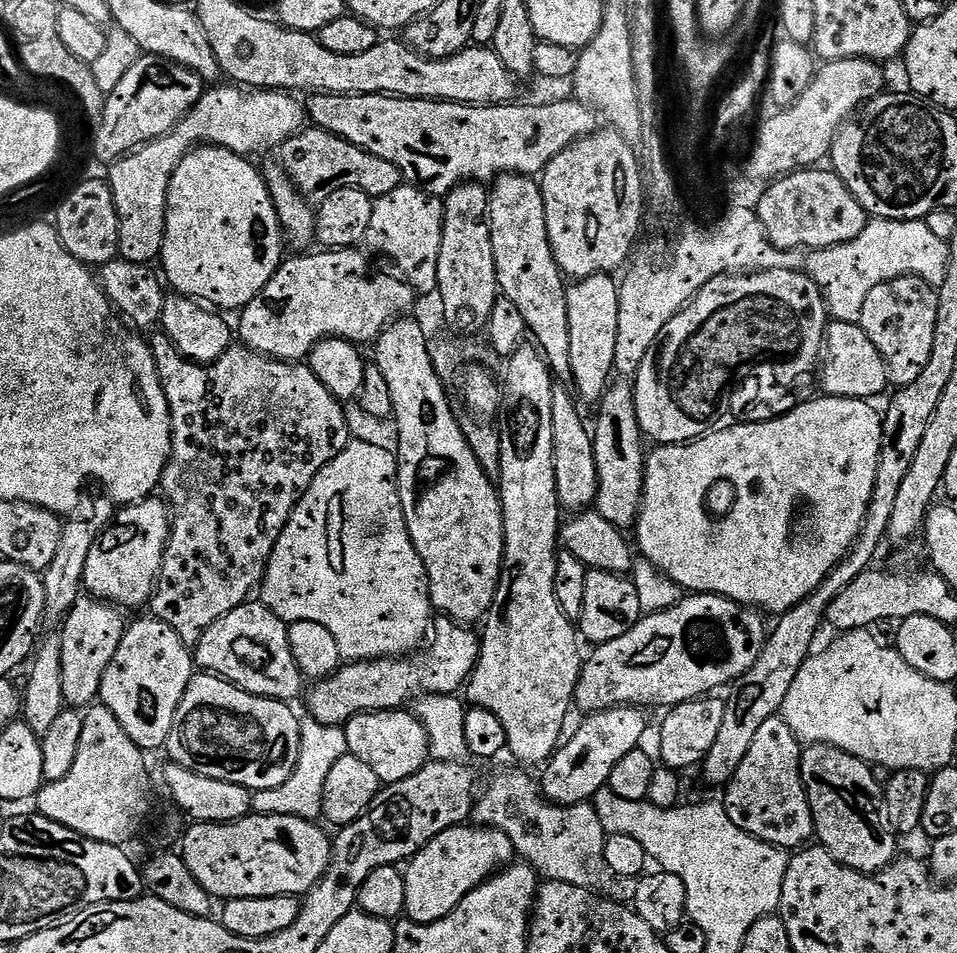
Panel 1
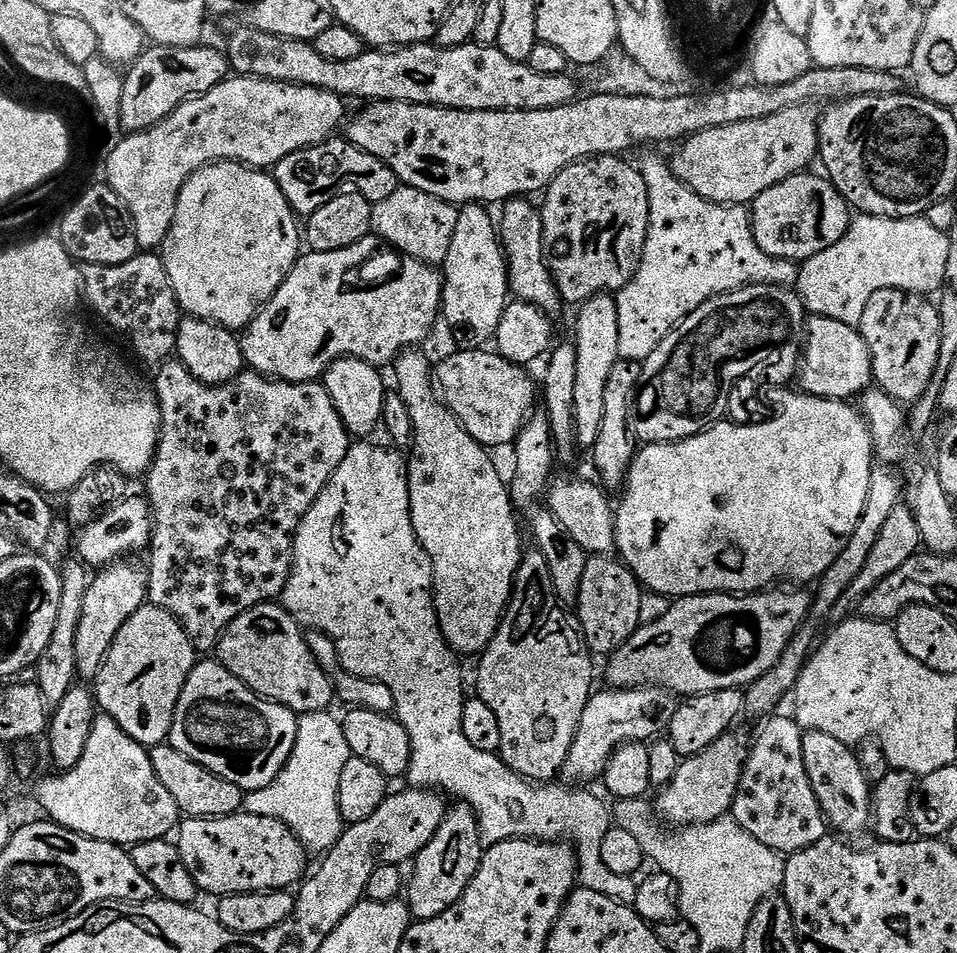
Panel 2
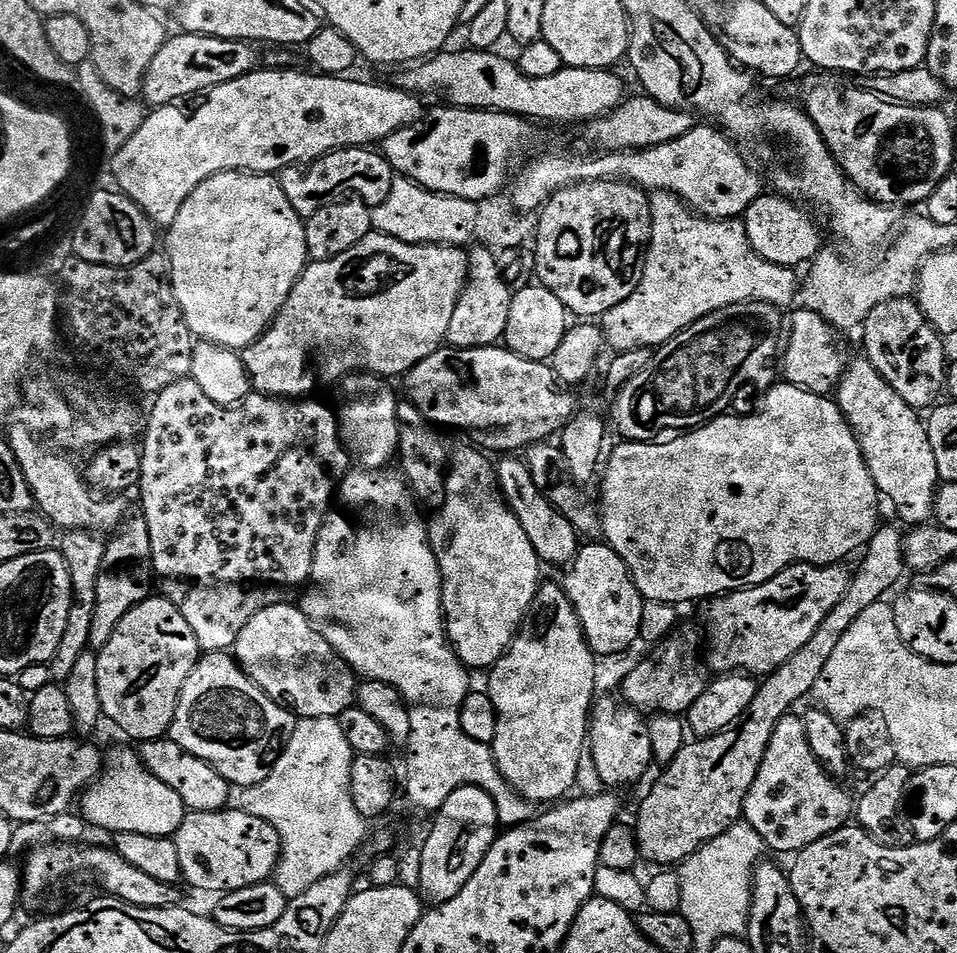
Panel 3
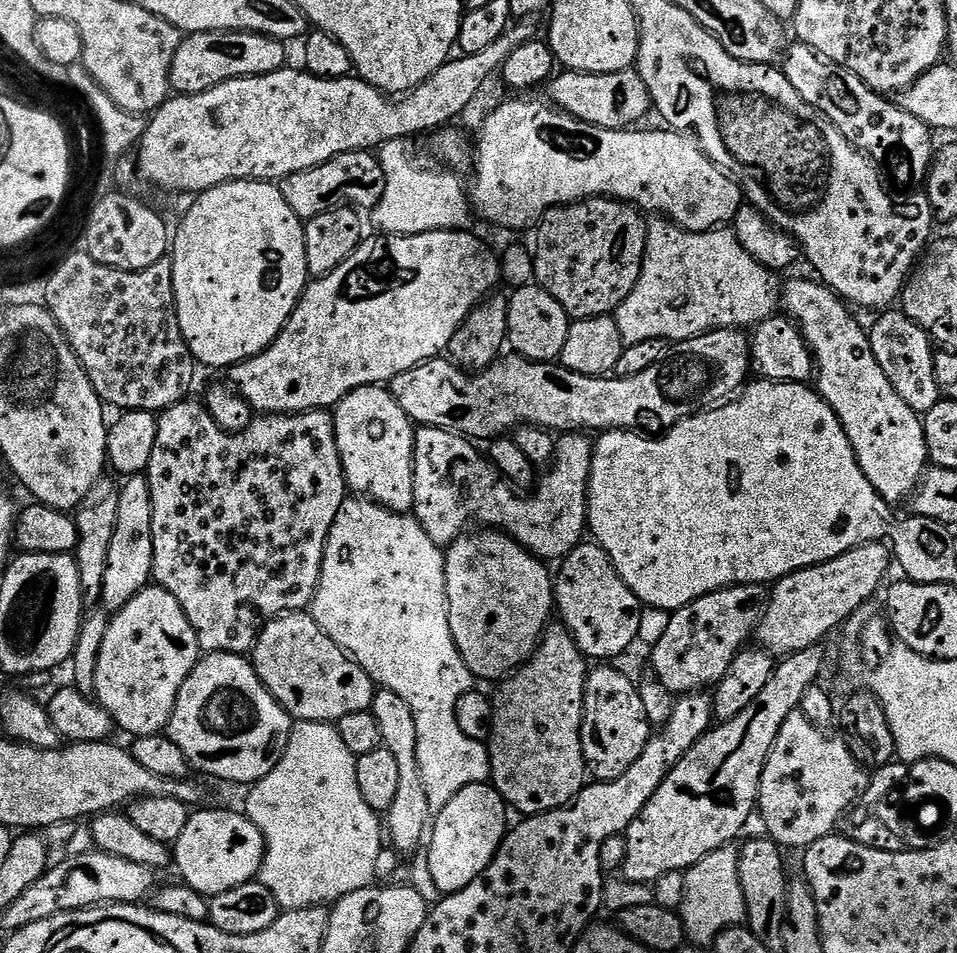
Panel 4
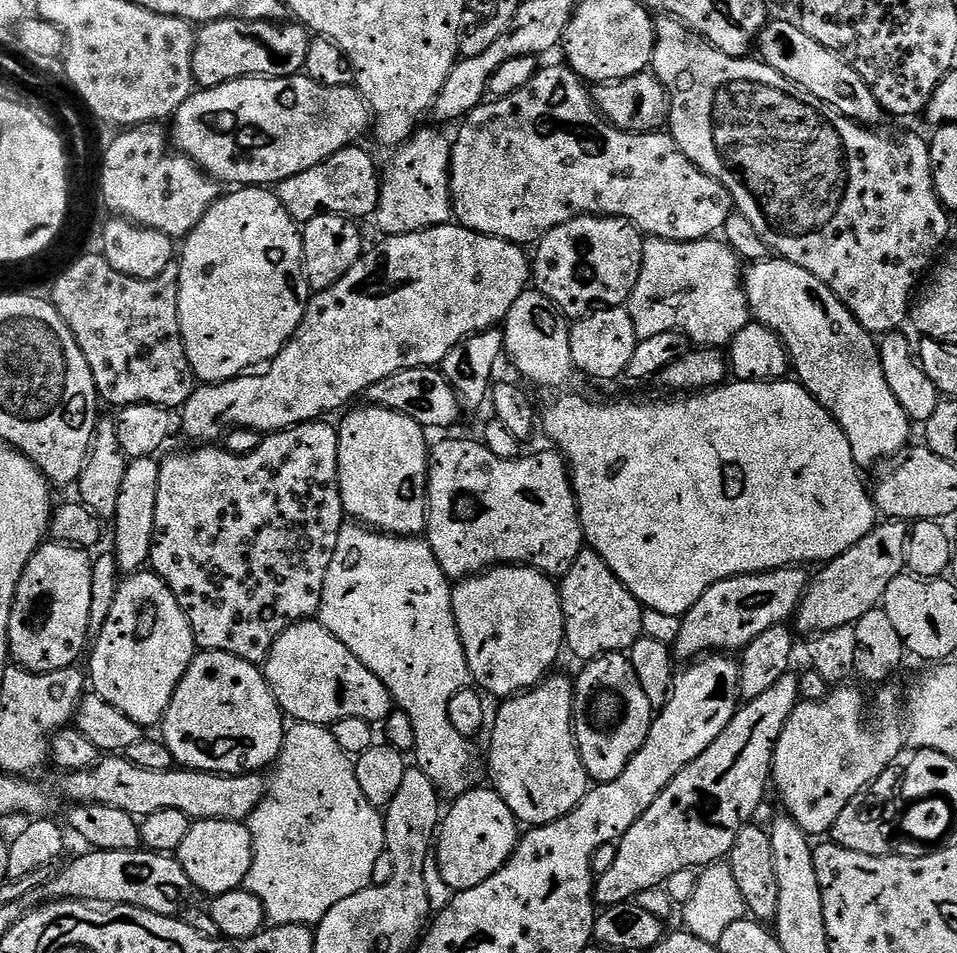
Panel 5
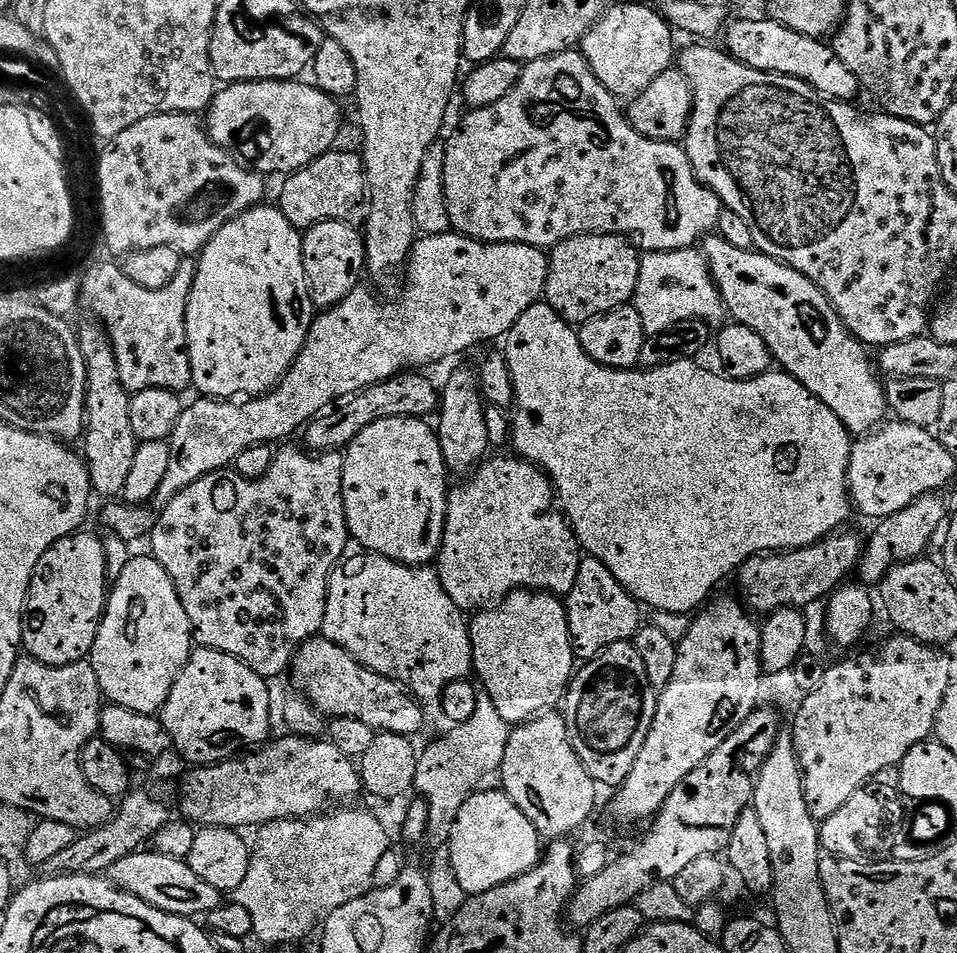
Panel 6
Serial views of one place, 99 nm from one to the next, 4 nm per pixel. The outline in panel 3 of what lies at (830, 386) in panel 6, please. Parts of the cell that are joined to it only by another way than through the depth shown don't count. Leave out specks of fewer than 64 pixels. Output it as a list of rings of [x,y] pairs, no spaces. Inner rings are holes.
[[[866,358],[853,364],[851,361],[845,367],[834,399],[852,427],[877,492],[896,507],[897,514],[908,526],[928,524],[934,516],[932,503],[936,501],[936,489],[941,478],[938,462],[934,462],[934,450],[930,447],[928,426],[921,413],[902,402],[894,386],[890,386],[890,382],[886,382],[886,378],[882,378]]]

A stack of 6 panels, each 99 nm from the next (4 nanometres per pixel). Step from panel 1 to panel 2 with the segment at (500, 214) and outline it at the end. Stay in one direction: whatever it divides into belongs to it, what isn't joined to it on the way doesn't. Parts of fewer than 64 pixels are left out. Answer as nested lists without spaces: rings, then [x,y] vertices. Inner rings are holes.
[[[517,198],[507,201],[503,205],[504,213],[498,216],[498,231],[500,243],[504,250],[504,259],[508,261],[508,287],[516,300],[532,304],[538,310],[555,314],[562,307],[560,292],[556,289],[556,279],[548,269],[548,262],[544,258],[544,218],[539,207],[532,205],[528,198]]]

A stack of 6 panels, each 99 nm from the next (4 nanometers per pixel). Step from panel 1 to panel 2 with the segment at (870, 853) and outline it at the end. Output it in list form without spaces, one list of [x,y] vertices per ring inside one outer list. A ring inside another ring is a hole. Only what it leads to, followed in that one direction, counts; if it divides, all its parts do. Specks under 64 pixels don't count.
[[[804,732],[802,742],[802,758],[806,762],[806,774],[810,778],[810,786],[820,803],[820,809],[824,811],[824,818],[837,833],[845,837],[856,836],[864,827],[869,827],[872,819],[872,788],[870,780],[864,777],[864,768],[860,765],[860,760],[855,756],[853,749],[849,745],[838,742],[838,738],[833,738],[830,734],[821,732]]]

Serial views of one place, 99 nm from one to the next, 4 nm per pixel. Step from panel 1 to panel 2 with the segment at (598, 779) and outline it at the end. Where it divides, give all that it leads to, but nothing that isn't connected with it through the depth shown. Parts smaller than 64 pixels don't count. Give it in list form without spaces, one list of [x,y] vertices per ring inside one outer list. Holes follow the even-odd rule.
[[[641,686],[607,691],[593,691],[586,710],[582,710],[582,722],[578,722],[570,754],[566,754],[562,773],[563,779],[568,779],[565,781],[584,782],[580,780],[592,780],[595,776],[596,779],[603,777],[604,767],[608,765],[608,760],[620,745],[648,742],[659,737],[662,732],[660,712],[671,714],[678,707],[677,697],[665,688]]]

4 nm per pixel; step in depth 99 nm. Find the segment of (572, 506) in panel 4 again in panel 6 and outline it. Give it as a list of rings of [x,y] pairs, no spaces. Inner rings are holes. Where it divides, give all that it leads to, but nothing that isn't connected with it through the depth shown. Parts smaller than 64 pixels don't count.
[[[500,456],[497,460],[488,458],[483,461],[467,477],[465,484],[460,484],[451,489],[448,493],[448,505],[446,506],[446,522],[444,523],[444,537],[440,543],[440,552],[434,561],[434,567],[438,578],[442,582],[442,586],[446,590],[446,594],[450,594],[450,598],[456,605],[460,607],[460,611],[465,614],[475,613],[477,610],[483,610],[493,602],[499,602],[504,597],[509,596],[511,592],[517,590],[535,590],[537,592],[551,592],[553,596],[566,598],[570,594],[570,590],[574,590],[574,578],[578,578],[578,566],[582,559],[582,549],[580,541],[576,538],[576,533],[572,531],[571,524],[568,523],[563,511],[558,507],[556,493],[552,487],[552,481],[548,479],[548,473],[543,468],[532,464],[523,458],[511,458]]]

